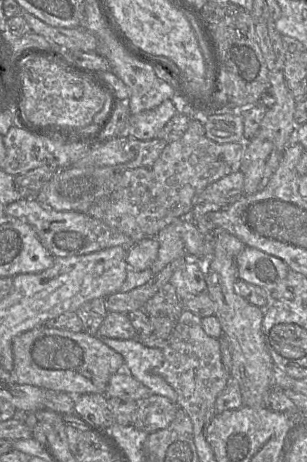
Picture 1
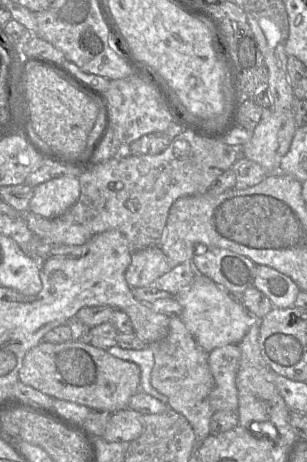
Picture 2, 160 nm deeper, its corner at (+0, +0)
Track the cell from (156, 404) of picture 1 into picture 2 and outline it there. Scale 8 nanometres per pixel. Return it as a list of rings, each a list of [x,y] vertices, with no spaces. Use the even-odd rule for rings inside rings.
[[[126,408],[112,414],[101,436],[107,442],[131,442],[144,431],[144,415]]]

